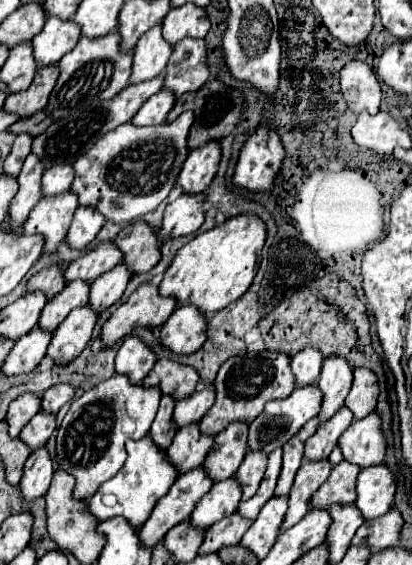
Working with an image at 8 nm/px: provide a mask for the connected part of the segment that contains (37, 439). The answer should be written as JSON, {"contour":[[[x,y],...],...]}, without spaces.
{"contour":[[[39,410],[39,412],[25,424],[25,428],[21,430],[19,438],[21,438],[31,450],[35,450],[35,448],[41,448],[41,446],[47,444],[47,440],[49,440],[49,436],[53,434],[55,426],[57,426],[57,424],[55,424],[55,414],[45,412],[45,410]]]}

